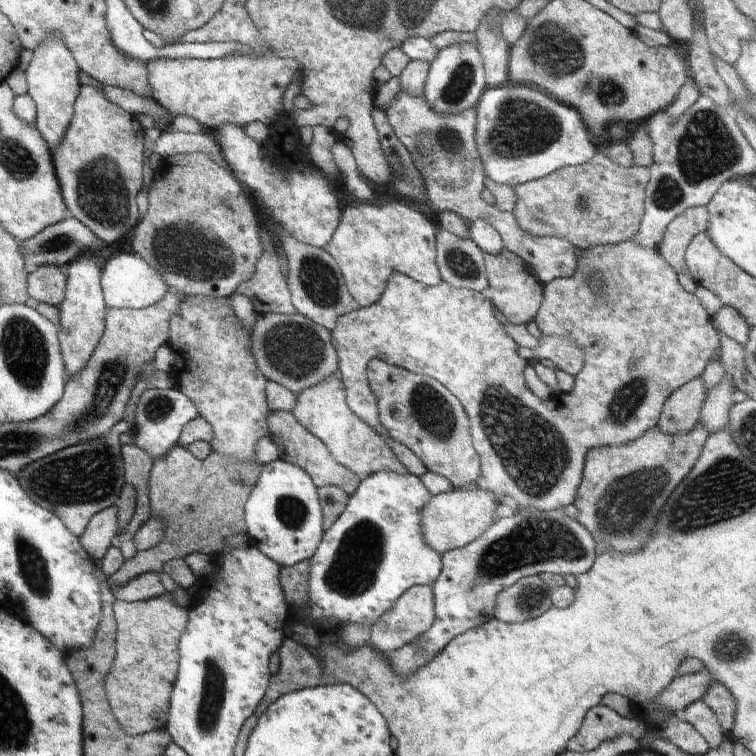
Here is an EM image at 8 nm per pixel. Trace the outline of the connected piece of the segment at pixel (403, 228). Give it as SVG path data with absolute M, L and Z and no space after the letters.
M390 201L386 206L350 202L344 208L332 240L322 246L330 254L345 279L350 296L360 307L374 305L386 290L388 278L398 272L425 286L443 284L436 266L438 225L408 204Z

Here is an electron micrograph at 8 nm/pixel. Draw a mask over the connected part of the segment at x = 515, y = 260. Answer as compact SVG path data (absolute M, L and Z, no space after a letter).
M506 248L496 255L486 255L482 252L482 258L489 286L484 294L492 300L494 307L508 319L509 323L526 325L534 321L540 310L540 304L544 300L544 283L538 280L531 267L522 257Z

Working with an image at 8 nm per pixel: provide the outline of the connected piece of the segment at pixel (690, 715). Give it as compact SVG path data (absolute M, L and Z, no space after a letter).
M702 700L690 704L682 712L676 712L675 717L694 726L694 729L708 742L710 749L718 748L724 742L725 733L716 714Z

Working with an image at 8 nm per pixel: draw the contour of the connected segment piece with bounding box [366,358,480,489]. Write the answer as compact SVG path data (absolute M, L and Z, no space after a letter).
M378 358L370 360L366 375L388 436L408 446L428 471L448 478L456 489L474 488L480 478L480 458L472 446L470 422L458 398L440 382L388 365Z

